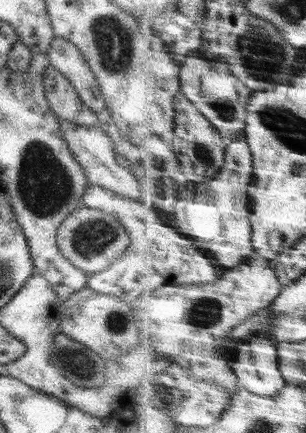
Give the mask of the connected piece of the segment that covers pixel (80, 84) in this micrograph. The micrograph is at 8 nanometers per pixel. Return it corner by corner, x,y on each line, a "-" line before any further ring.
54,37
46,54
51,66
68,79
79,98
92,112
98,114
106,109
95,74
92,73
87,58
73,43

